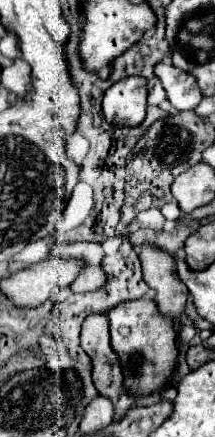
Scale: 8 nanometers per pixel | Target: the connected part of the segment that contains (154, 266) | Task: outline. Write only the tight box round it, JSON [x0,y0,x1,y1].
[139,242,187,318]

